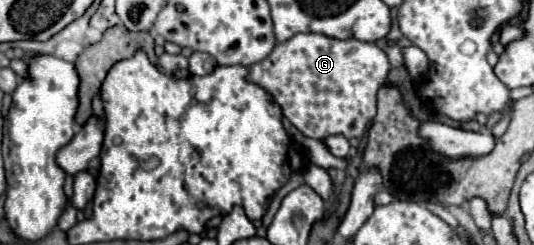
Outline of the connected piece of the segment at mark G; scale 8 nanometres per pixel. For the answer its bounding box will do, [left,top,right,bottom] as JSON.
[247,34,389,138]

